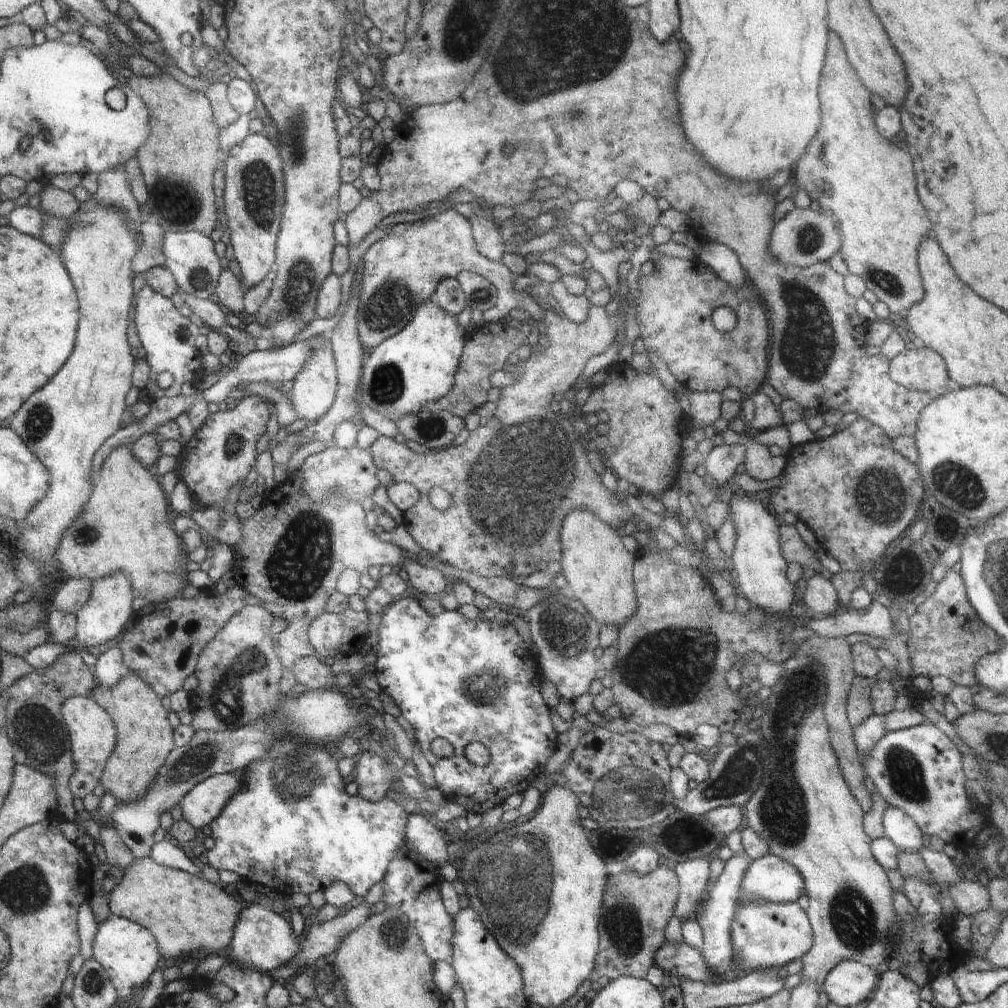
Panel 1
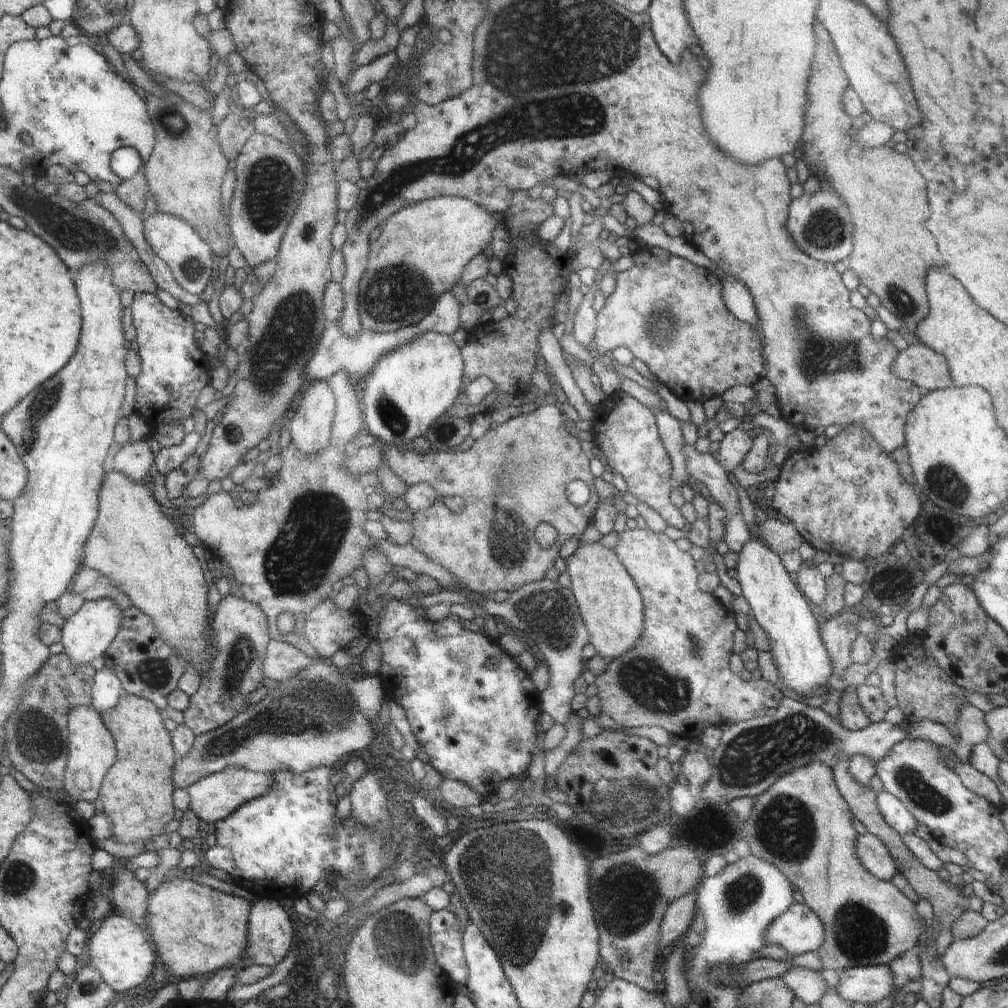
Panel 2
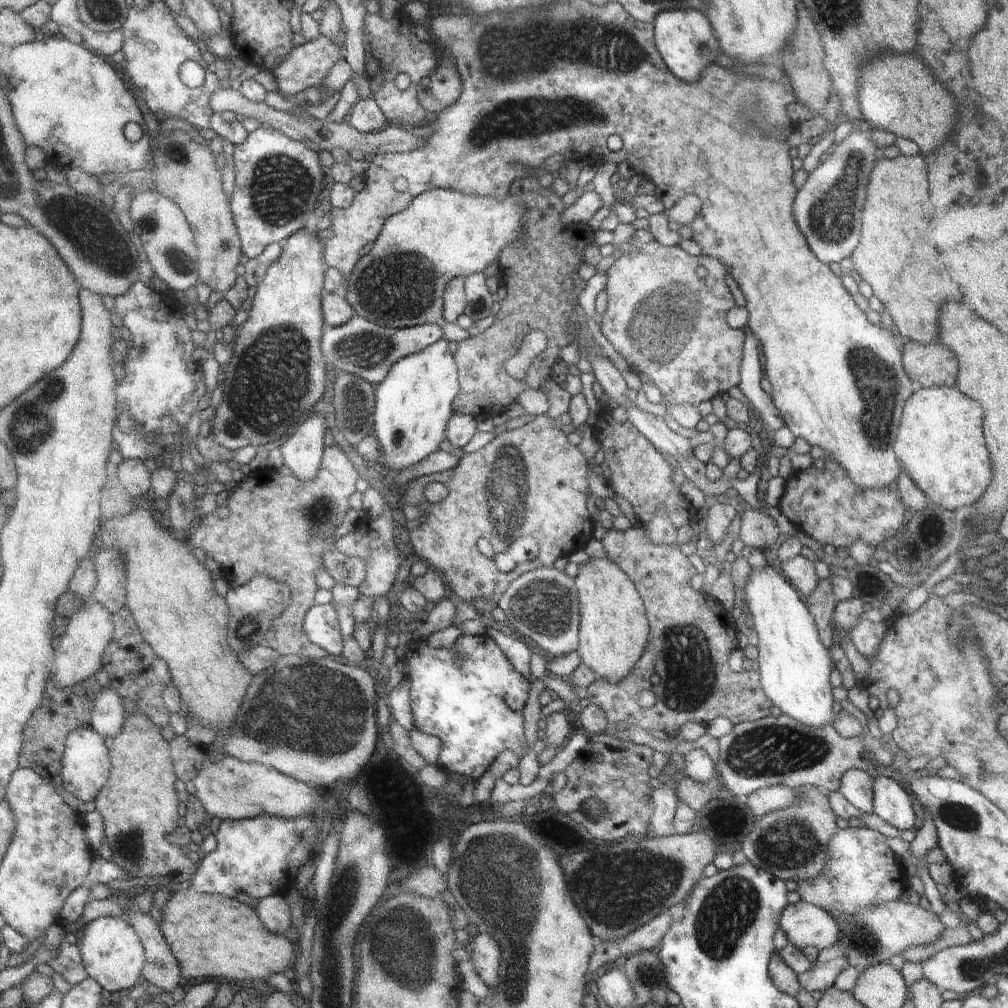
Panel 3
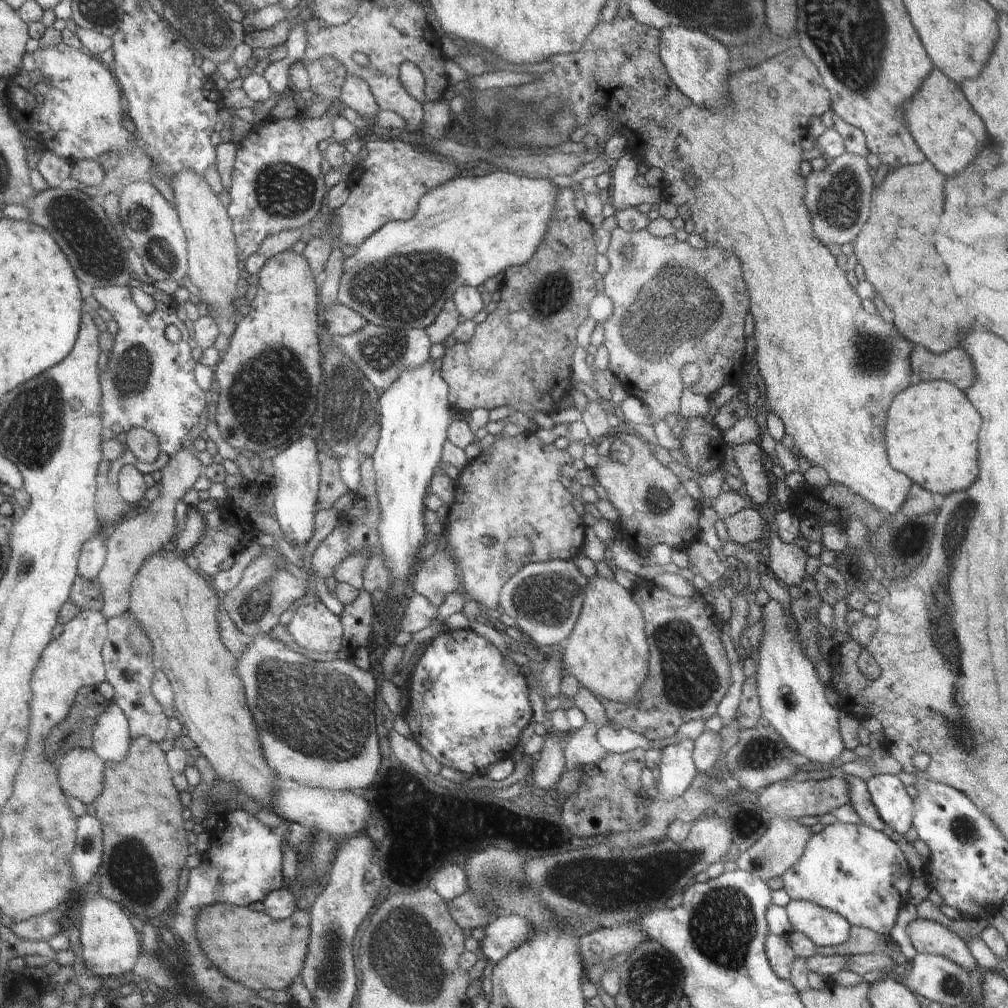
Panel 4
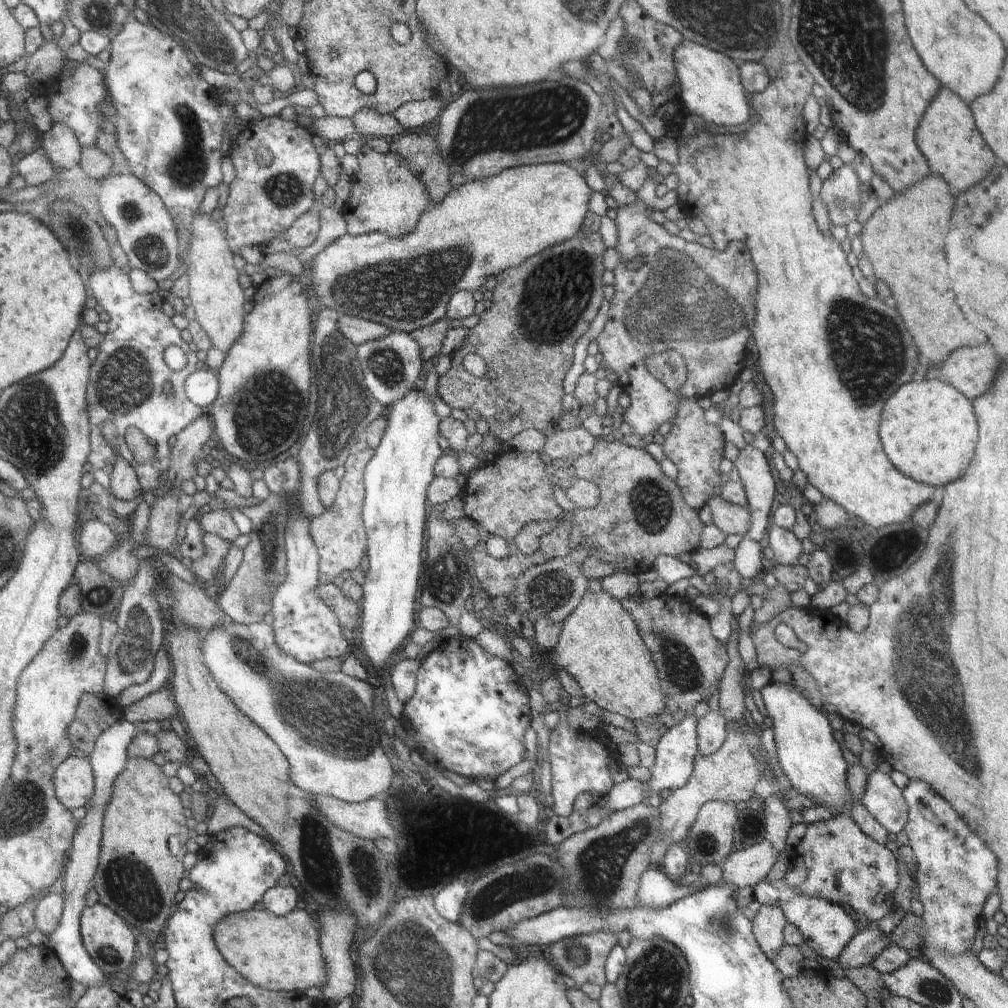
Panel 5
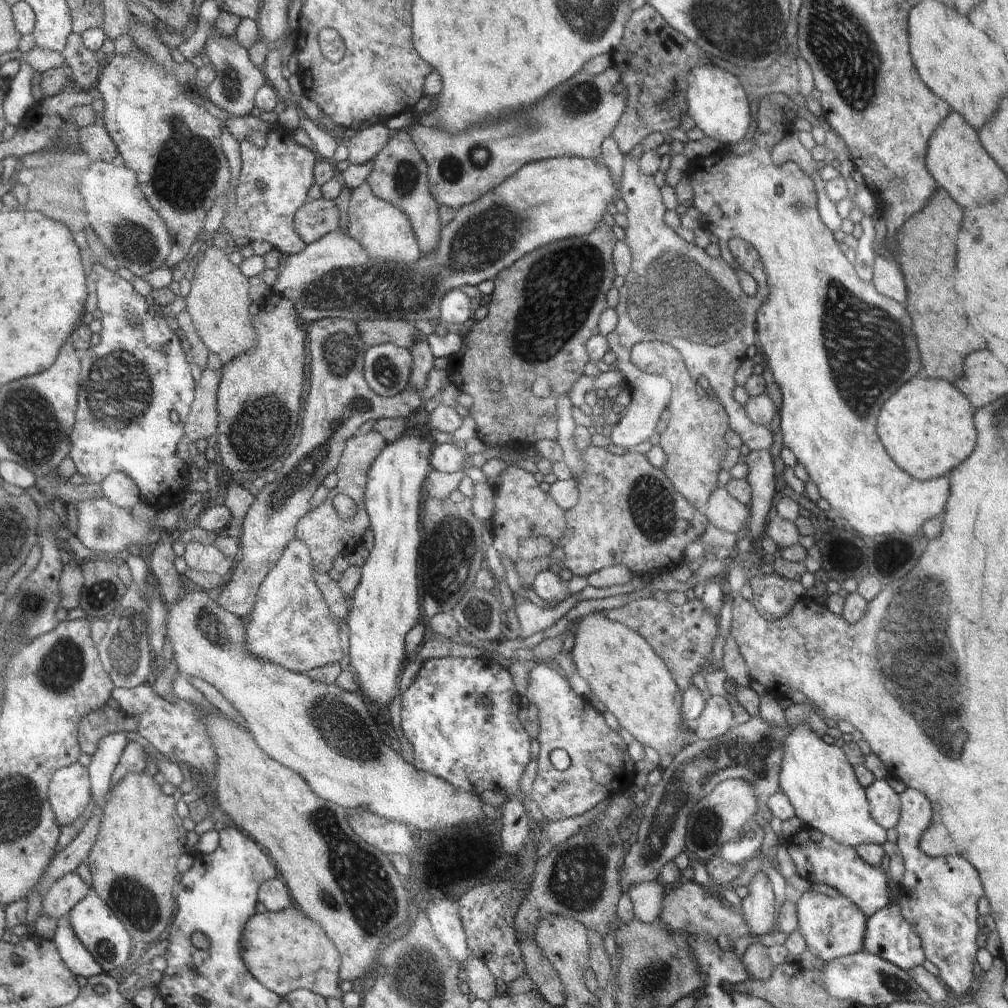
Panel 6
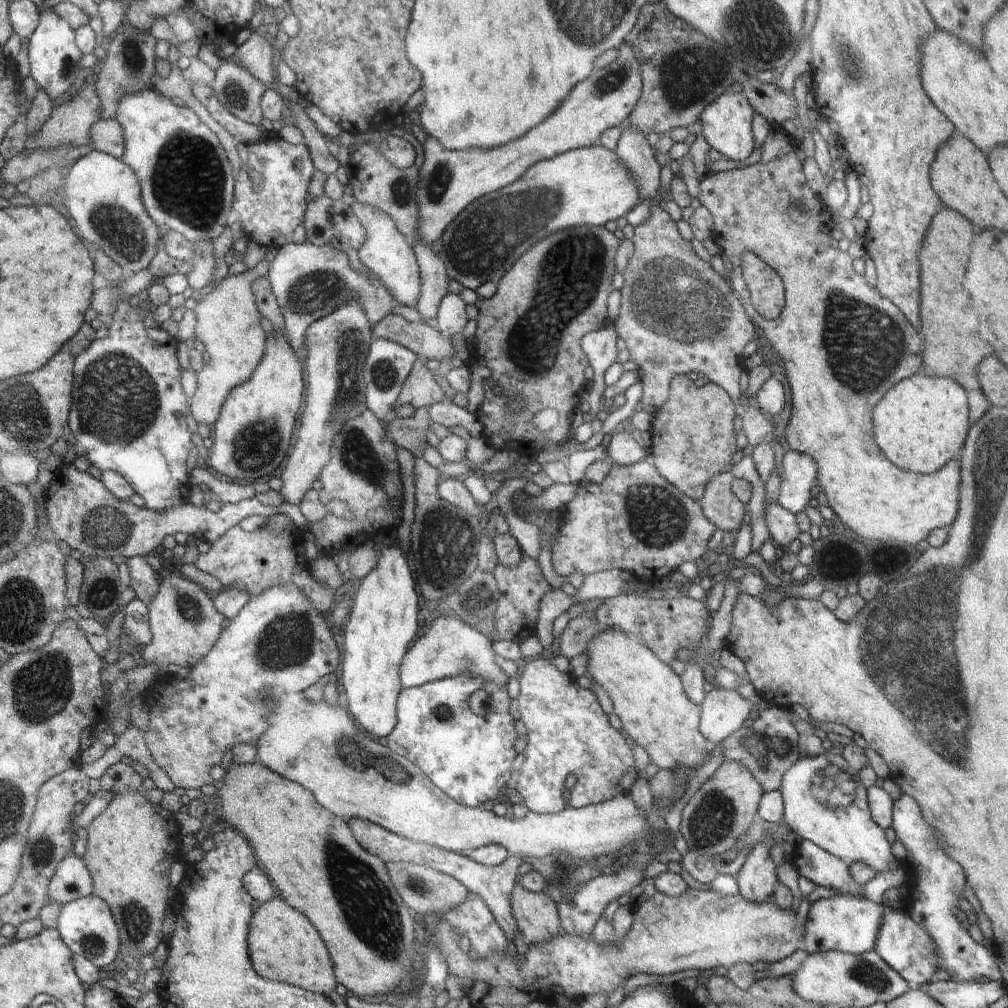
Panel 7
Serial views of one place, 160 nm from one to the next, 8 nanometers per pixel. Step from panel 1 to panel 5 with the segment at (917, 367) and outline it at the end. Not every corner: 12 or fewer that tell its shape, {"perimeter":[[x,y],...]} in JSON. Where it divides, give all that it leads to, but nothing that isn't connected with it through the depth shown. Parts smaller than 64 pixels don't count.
{"perimeter":[[992,346],[958,348],[928,367],[926,380],[984,394],[1000,358]]}

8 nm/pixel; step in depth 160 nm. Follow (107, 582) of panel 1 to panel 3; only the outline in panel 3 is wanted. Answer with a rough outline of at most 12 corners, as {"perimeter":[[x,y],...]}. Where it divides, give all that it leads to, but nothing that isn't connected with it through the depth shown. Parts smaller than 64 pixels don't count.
{"perimeter":[[92,599],[69,615],[58,688],[108,671],[114,613]]}

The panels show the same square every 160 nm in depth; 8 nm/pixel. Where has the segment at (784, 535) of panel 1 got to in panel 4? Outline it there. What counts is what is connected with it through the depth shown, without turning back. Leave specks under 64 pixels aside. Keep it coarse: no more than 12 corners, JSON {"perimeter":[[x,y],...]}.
{"perimeter":[[749,505],[724,520],[729,540],[748,544],[767,526]]}

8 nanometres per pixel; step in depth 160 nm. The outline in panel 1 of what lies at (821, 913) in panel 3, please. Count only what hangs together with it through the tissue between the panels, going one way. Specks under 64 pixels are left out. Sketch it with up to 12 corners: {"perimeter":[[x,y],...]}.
{"perimeter":[[744,898],[730,928],[750,972],[801,960],[814,942],[797,901]]}

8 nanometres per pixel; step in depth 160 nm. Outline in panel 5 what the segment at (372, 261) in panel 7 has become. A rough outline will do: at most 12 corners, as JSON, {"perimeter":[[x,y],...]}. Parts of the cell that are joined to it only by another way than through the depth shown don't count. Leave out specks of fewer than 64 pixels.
{"perimeter":[[364,146],[342,214],[355,237],[412,233],[432,205],[399,153]]}

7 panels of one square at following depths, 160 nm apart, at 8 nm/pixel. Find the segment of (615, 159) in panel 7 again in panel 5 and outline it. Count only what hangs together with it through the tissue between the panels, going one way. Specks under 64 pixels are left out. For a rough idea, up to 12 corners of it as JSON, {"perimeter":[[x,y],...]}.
{"perimeter":[[585,174],[465,182],[313,258],[322,308],[412,334],[576,236]]}

